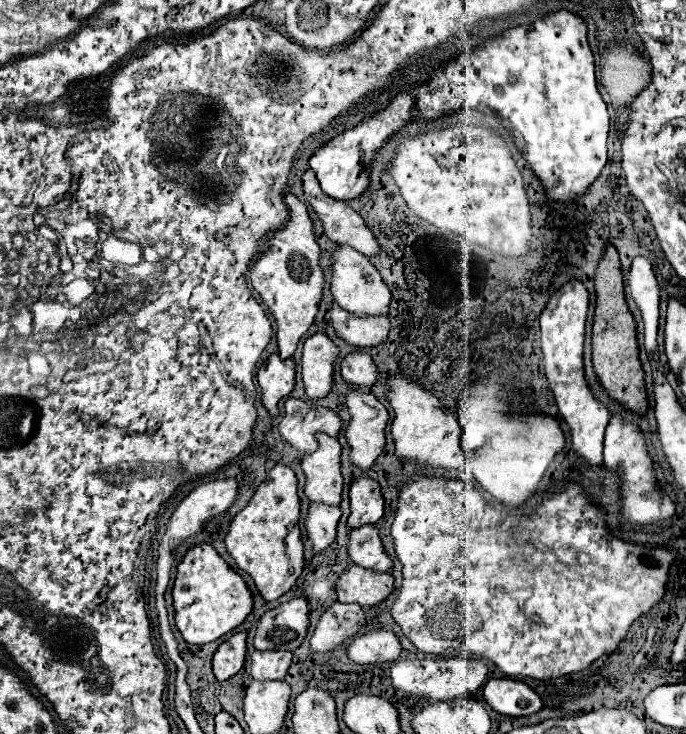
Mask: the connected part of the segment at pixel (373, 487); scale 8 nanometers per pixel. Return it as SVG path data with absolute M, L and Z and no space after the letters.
M360 476L352 480L350 502L352 502L348 518L350 528L376 524L384 514L384 498L380 492L380 484L370 476Z

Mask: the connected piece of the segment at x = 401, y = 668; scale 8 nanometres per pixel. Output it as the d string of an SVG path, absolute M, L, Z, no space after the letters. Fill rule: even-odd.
M420 658L398 660L390 666L392 686L428 700L452 700L476 692L488 678L488 666L478 658Z

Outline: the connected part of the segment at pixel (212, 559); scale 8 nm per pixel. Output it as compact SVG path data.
M196 544L178 562L172 588L174 622L188 644L208 644L234 630L252 612L252 594L224 558L210 544Z

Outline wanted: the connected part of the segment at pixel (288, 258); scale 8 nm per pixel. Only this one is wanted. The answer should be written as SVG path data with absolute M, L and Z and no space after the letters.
M286 192L286 206L290 212L290 220L270 238L268 250L258 256L256 264L250 270L252 288L260 294L260 298L276 320L276 340L280 358L290 358L294 354L298 340L314 322L324 284L322 268L318 264L320 248L316 244L308 210L292 192Z

